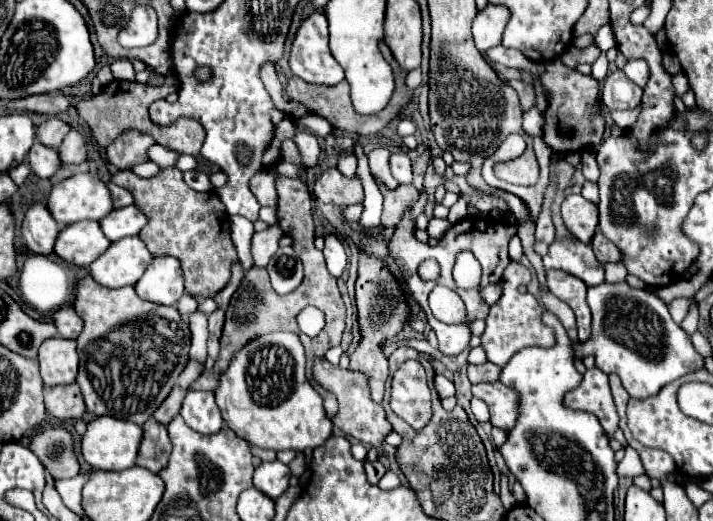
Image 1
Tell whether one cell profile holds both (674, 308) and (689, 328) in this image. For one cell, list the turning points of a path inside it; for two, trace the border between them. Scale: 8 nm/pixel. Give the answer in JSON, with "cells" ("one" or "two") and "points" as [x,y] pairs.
{"cells":"two","points":[[681,326],[681,323],[683,322],[683,319],[685,319],[685,317],[688,315],[688,312],[690,311],[692,304],[695,303]]}

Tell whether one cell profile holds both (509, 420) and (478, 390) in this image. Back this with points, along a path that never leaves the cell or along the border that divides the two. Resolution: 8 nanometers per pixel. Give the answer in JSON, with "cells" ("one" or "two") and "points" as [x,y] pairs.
{"cells":"one","points":[[489,388]]}

